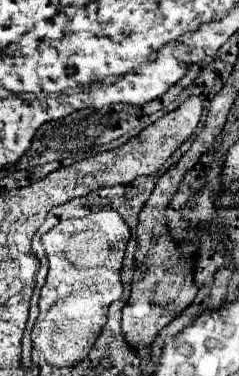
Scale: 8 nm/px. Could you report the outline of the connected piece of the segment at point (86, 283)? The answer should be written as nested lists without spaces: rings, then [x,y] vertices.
[[[115,211],[61,221],[41,237],[49,273],[41,287],[39,317],[33,325],[35,359],[51,359],[51,333],[101,333],[107,307],[123,293],[119,269],[129,237],[129,227]]]

